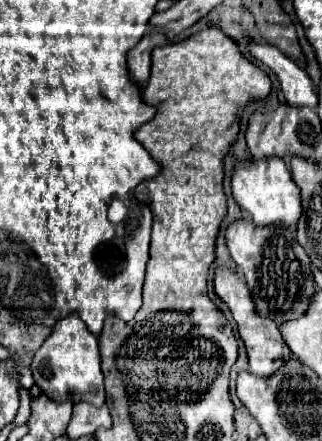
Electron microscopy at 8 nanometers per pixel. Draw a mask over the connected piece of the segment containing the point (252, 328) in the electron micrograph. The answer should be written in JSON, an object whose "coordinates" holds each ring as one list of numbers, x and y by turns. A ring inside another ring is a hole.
{"coordinates":[[218,270,216,278,214,278,214,290,216,290,216,294,220,298,224,298,224,302,232,310,232,316,234,316,234,320,238,324,240,338,246,344,246,352,248,352,248,358,250,358,250,372,254,372,256,376,274,376,274,372,278,372,278,368,288,364,290,356,292,356,288,344,284,342,284,338,282,338,282,334,278,330,278,324,274,320,270,320,270,318,260,318,256,314,254,302,250,298,250,290,248,290,244,278,240,278,238,274]]}

